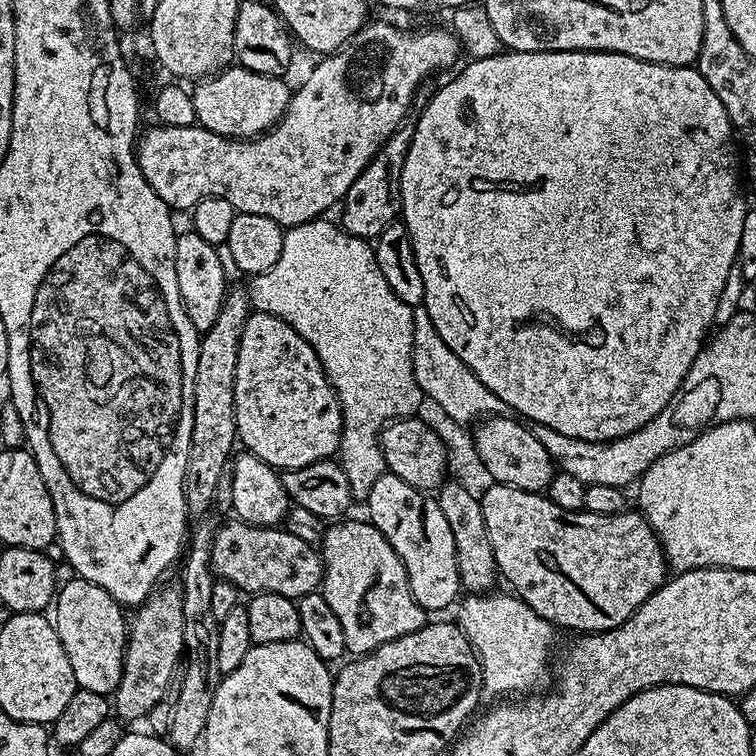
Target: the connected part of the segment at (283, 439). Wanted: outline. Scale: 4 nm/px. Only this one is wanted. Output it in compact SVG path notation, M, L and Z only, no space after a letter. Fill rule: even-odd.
M253 311L242 330L236 367L236 434L247 451L277 470L288 471L331 459L341 442L341 404L320 359L294 329L268 312Z

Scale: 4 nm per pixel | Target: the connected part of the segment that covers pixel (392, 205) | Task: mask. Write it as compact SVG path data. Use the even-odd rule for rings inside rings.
M401 126L378 150L378 154L372 156L369 162L358 174L358 178L351 184L342 207L340 225L345 232L354 237L362 237L374 240L381 235L393 223L401 213L400 211L400 183L402 182L402 166L406 162L406 150L410 150L412 141L412 128Z

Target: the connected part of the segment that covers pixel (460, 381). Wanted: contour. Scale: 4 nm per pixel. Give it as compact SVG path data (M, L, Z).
M422 304L415 305L412 309L414 318L414 346L412 347L412 365L414 366L414 378L418 382L421 393L428 396L433 405L442 410L454 422L465 426L479 421L481 418L489 416L506 416L509 415L510 409L502 398L498 398L482 383L480 379L442 342L442 334L438 334L436 321L430 318L426 306Z

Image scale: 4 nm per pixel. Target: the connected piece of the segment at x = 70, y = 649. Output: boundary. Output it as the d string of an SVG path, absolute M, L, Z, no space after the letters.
M79 578L60 584L54 597L56 633L70 658L77 688L94 690L94 694L111 697L124 669L124 647L128 644L125 609L102 586Z

